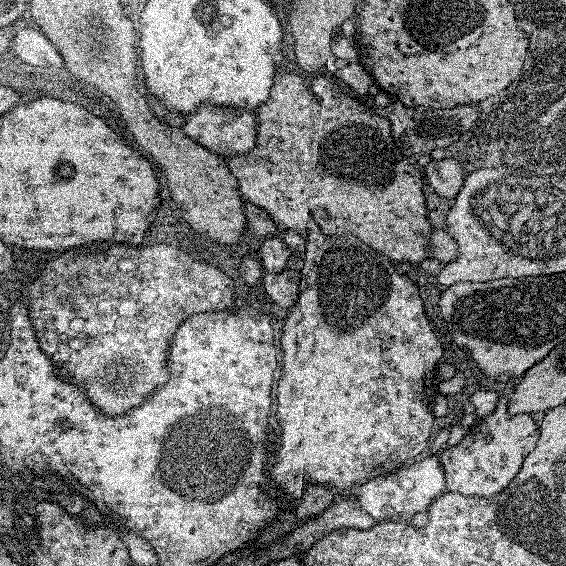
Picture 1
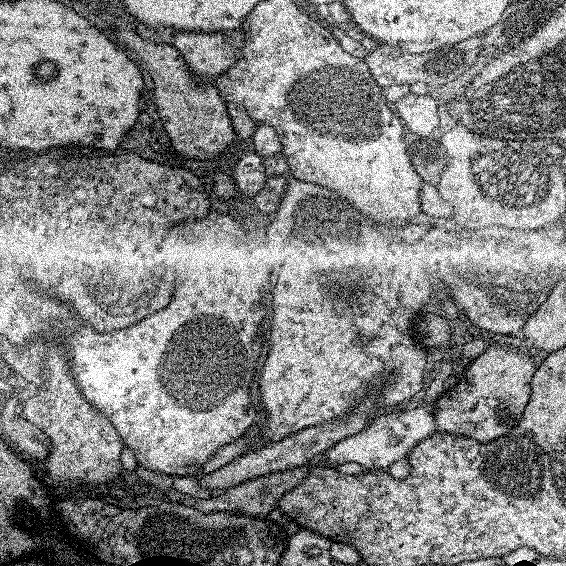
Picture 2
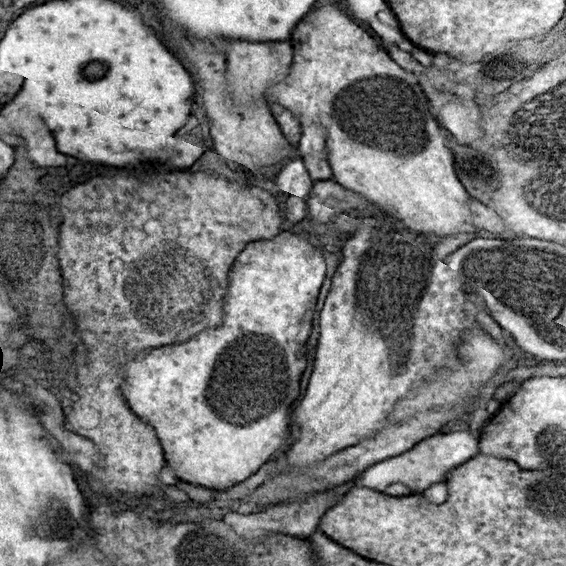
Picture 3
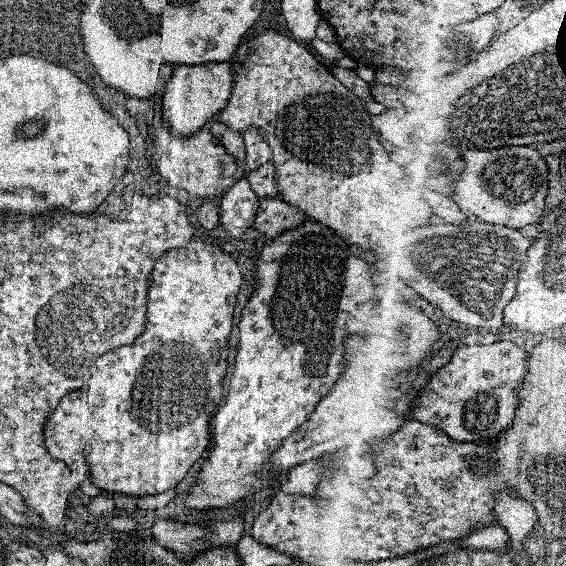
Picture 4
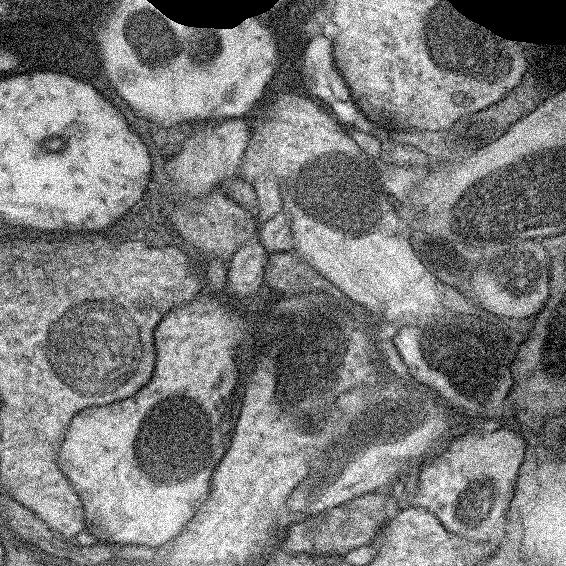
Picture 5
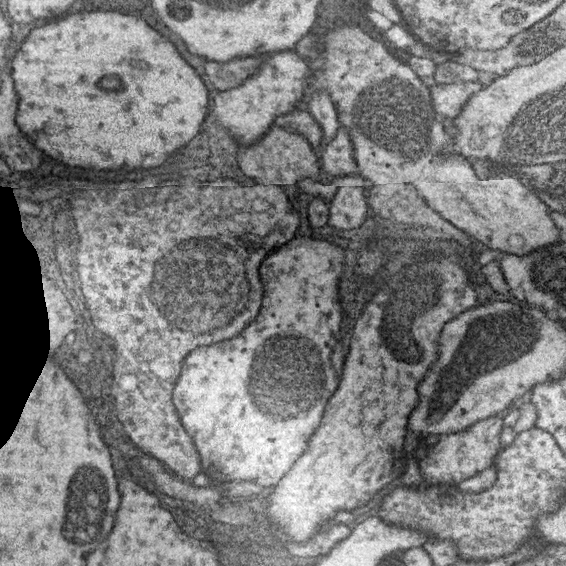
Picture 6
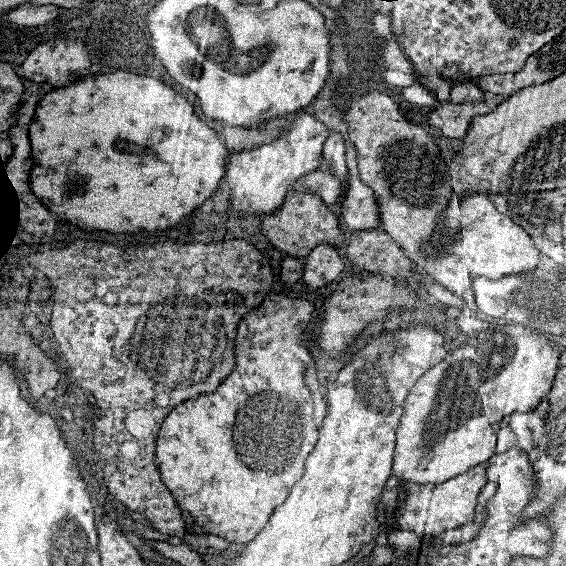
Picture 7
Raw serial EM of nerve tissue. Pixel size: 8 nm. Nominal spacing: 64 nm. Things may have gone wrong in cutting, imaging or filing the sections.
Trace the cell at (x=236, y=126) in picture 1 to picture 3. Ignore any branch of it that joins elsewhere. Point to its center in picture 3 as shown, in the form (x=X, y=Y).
(x=253, y=67)

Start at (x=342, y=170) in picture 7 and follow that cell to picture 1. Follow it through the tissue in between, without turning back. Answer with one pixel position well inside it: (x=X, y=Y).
(x=358, y=374)

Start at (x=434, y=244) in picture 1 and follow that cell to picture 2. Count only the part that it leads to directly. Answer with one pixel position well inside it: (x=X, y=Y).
(x=431, y=202)

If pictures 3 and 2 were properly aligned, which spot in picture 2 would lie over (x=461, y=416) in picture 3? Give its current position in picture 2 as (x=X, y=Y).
(x=417, y=392)

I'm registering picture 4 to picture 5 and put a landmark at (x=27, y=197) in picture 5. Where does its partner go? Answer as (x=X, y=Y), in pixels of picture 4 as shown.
(x=8, y=182)

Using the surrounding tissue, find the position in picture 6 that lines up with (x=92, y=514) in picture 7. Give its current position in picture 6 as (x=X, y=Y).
(x=111, y=455)

